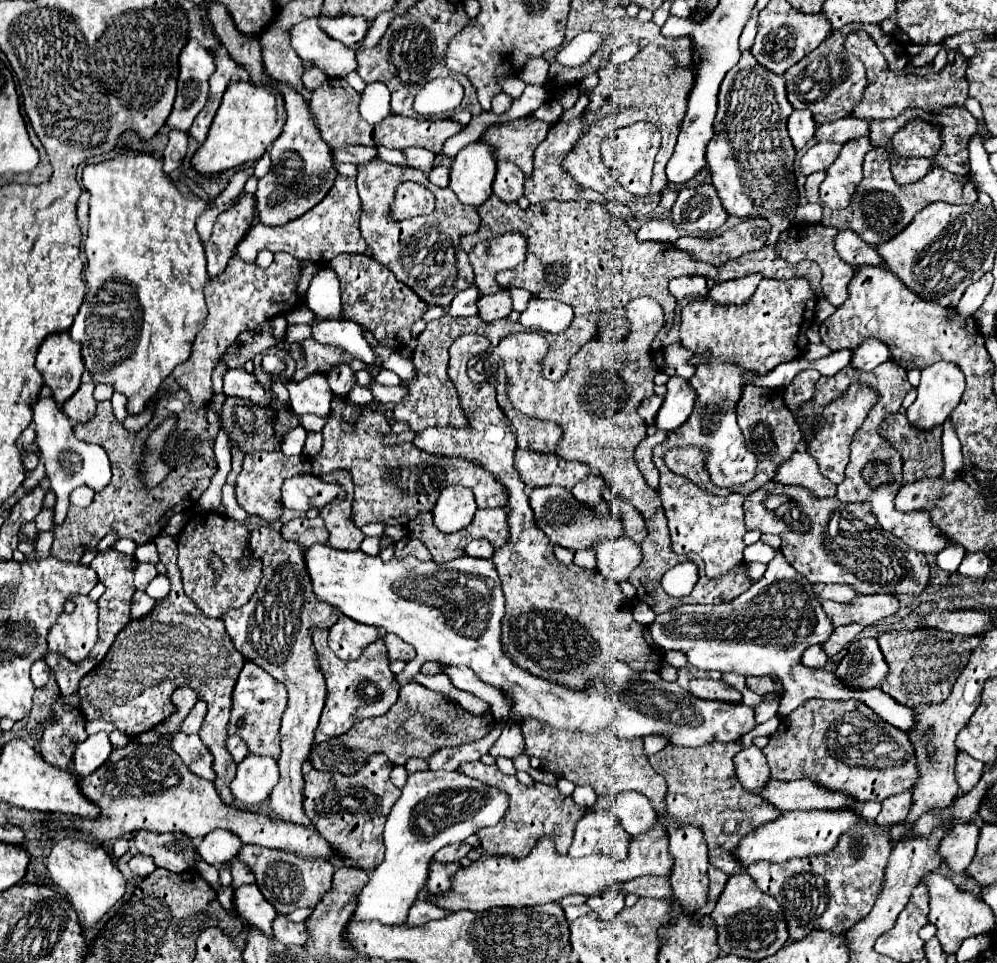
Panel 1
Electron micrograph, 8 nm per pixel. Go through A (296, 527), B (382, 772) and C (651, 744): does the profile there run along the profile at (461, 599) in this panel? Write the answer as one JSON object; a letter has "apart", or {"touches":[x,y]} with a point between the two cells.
{"A":{"touches":[314,543]},"B":"apart","C":{"touches":[658,735]}}

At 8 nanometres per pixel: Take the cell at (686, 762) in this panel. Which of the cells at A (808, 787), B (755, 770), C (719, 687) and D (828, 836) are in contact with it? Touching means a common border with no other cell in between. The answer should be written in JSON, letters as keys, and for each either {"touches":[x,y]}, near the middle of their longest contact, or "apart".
{"A":{"touches":[770,803]},"B":{"touches":[738,779]},"C":"apart","D":{"touches":[754,829]}}

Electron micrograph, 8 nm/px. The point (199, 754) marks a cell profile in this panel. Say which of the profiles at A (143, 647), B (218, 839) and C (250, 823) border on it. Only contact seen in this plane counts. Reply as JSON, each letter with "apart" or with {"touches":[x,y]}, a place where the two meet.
{"A":{"touches":[210,753]},"B":"apart","C":{"touches":[184,762]}}

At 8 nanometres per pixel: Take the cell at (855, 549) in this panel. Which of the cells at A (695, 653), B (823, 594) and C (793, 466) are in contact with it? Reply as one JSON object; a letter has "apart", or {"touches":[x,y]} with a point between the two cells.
{"A":{"touches":[795,569]},"B":{"touches":[837,583]},"C":{"touches":[804,487]}}

